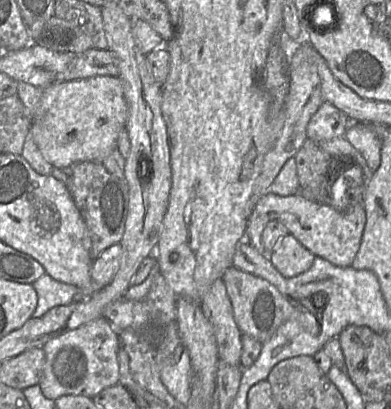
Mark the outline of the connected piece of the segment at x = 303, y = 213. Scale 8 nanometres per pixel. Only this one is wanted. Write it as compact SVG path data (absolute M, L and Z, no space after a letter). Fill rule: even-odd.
M267 192L256 202L249 216L246 228L246 239L257 251L264 253L262 245L263 230L269 221L278 220L285 225L289 234L291 234L315 256L321 257L338 267L349 267L352 265L352 262L359 250L366 223L366 212L363 201L359 198L353 199L353 201L355 200L360 200L360 202L351 204L345 210L339 210L327 202L309 200L299 192L289 196L280 196L272 192Z

